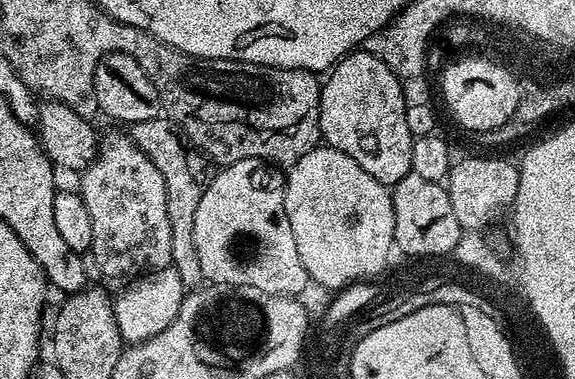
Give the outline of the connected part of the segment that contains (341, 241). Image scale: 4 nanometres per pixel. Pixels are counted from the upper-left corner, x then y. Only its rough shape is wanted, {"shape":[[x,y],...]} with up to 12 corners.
{"shape":[[343,150],[291,165],[285,209],[314,285],[380,277],[393,194]]}

